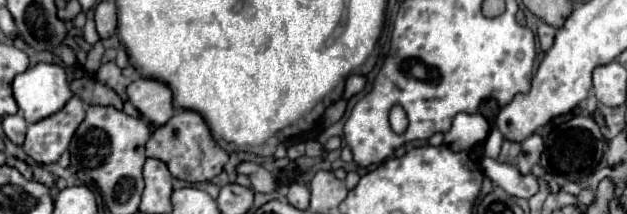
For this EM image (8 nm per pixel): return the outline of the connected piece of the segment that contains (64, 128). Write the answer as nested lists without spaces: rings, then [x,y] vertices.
[[[71,97],[67,105],[55,115],[29,125],[23,151],[37,163],[55,163],[69,147],[71,137],[85,117],[85,105],[81,99]]]

